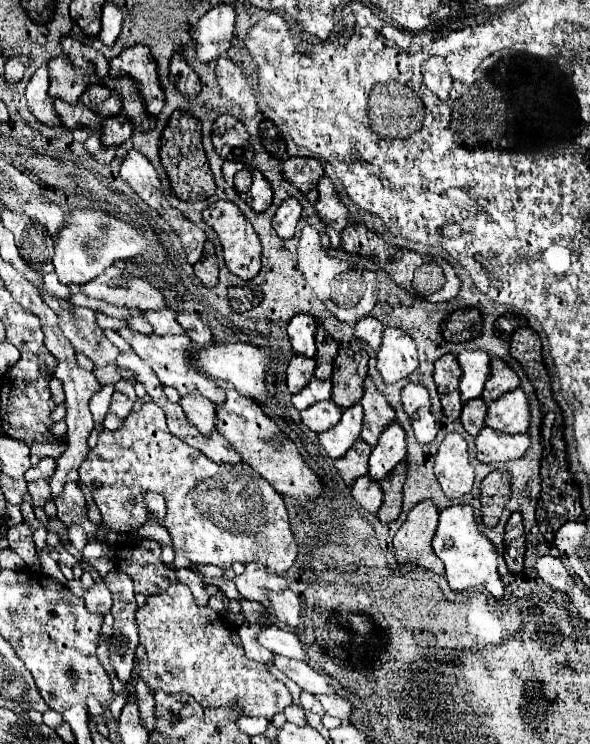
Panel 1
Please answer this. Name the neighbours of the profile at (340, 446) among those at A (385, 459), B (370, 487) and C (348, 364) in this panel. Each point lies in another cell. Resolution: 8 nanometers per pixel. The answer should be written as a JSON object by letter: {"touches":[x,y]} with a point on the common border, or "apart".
{"A":"apart","B":"apart","C":{"touches":[351,406]}}

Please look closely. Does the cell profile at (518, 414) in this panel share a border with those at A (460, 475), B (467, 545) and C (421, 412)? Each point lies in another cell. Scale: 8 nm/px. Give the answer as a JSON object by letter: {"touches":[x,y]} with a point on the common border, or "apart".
{"A":"apart","B":"apart","C":"apart"}

